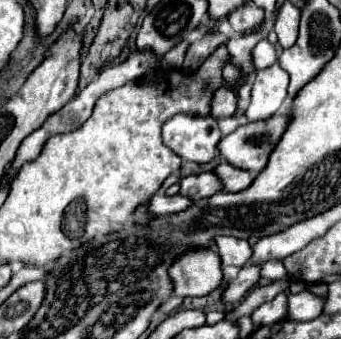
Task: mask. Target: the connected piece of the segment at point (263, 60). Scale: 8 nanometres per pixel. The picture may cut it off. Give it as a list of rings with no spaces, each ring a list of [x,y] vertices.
[[[261,40],[255,50],[253,50],[253,66],[257,70],[267,68],[269,64],[273,64],[277,60],[277,50],[269,44],[269,40]]]

